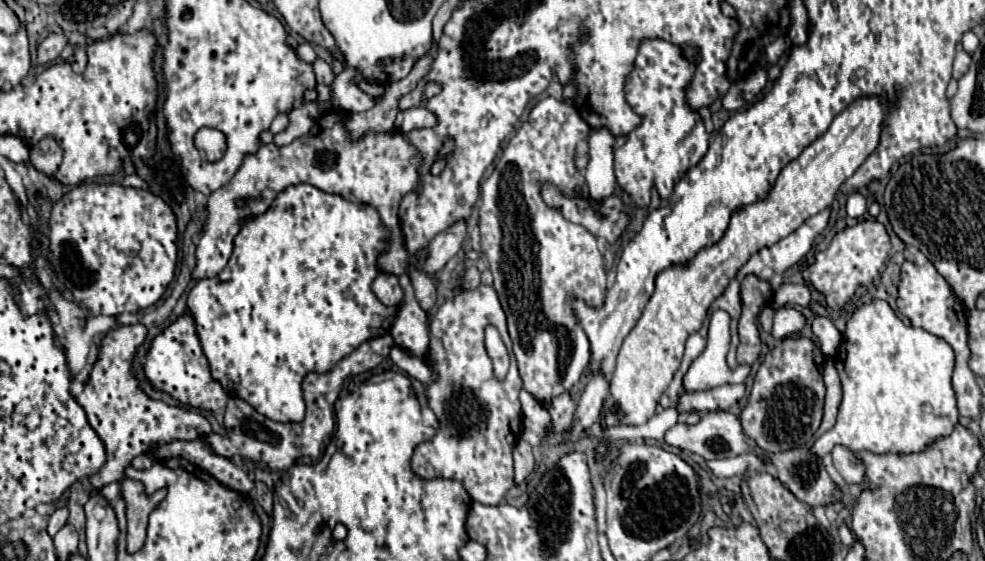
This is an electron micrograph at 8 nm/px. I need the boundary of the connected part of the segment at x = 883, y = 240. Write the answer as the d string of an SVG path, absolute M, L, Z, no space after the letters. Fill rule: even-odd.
M866 220L844 232L838 232L832 244L816 254L816 262L804 270L804 278L814 284L816 290L826 294L826 302L830 308L842 308L856 292L856 286L869 285L873 276L880 273L882 265L888 259L891 248L890 238L884 232L884 226L878 220ZM870 244L870 246L868 246Z

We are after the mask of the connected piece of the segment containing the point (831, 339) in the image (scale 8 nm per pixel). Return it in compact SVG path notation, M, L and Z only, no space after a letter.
M820 316L818 320L812 322L812 328L814 328L814 334L818 336L820 340L820 350L824 356L834 356L842 336L838 332L838 328L834 326L832 320L826 320L824 316Z

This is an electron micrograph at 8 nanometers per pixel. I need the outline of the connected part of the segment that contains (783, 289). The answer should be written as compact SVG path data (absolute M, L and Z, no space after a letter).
M782 284L778 290L772 294L772 308L782 308L786 304L800 304L808 306L810 304L810 290L804 284Z

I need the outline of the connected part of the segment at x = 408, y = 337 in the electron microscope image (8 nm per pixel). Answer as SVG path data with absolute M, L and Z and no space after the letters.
M408 274L398 276L400 286L404 290L404 302L398 308L398 316L390 330L396 346L410 350L414 356L426 360L428 358L428 324L426 312L414 298L414 288L410 284Z

